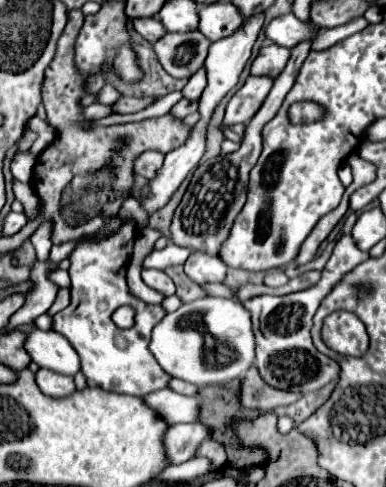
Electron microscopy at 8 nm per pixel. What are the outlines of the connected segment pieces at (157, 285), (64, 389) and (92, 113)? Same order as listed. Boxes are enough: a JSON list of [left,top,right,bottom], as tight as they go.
[[141,268,173,296],[37,368,77,398],[83,102,115,120]]

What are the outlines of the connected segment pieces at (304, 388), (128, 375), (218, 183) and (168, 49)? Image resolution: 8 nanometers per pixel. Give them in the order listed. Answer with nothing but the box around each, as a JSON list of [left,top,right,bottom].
[[245,236,369,392],[53,218,171,398],[171,44,311,256],[155,32,209,78]]

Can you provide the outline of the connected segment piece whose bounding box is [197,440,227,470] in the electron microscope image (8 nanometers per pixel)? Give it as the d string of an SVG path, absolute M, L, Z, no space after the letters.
M205 440L205 444L201 444L201 450L197 450L197 456L207 456L217 470L221 466L225 466L225 462L227 462L227 454L225 454L223 444L219 444L215 440Z

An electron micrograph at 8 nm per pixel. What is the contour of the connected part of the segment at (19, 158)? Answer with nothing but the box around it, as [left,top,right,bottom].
[11,152,35,186]

